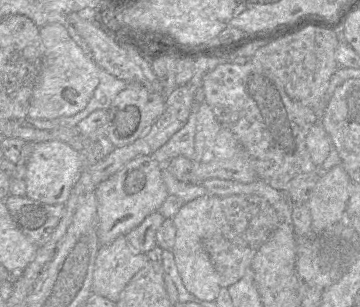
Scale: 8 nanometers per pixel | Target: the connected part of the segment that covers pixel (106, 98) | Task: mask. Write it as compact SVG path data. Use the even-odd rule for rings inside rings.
M99 68L99 84L87 106L77 114L69 117L53 119L55 125L66 128L75 127L81 120L97 109L108 109L116 95L125 89L127 82L111 75L106 70Z

